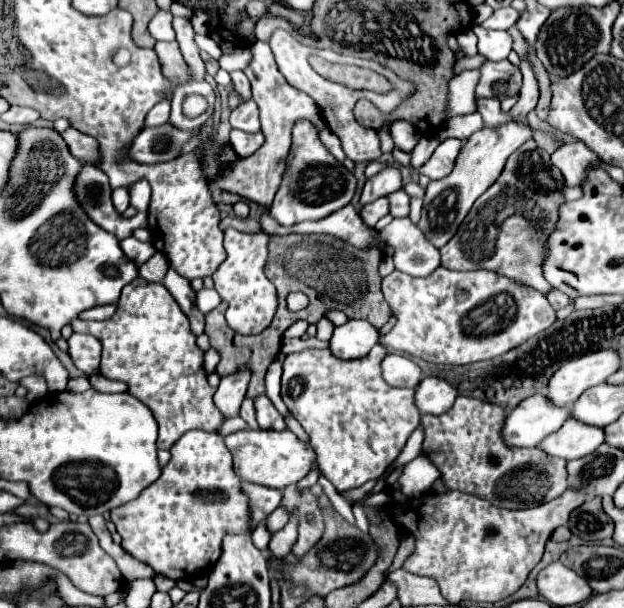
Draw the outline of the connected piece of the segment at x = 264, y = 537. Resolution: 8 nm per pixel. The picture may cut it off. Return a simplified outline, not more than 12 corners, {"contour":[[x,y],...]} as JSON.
{"contour":[[266,522],[252,532],[252,542],[260,550],[268,548],[272,534]]}

